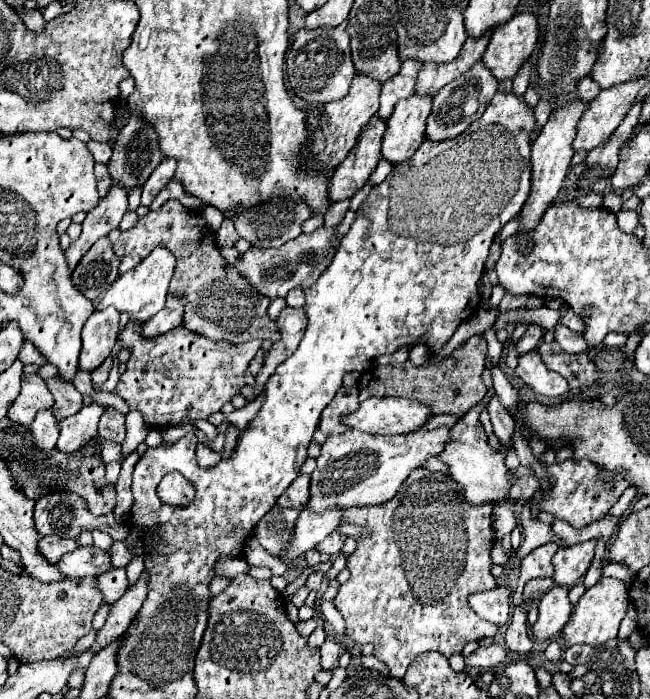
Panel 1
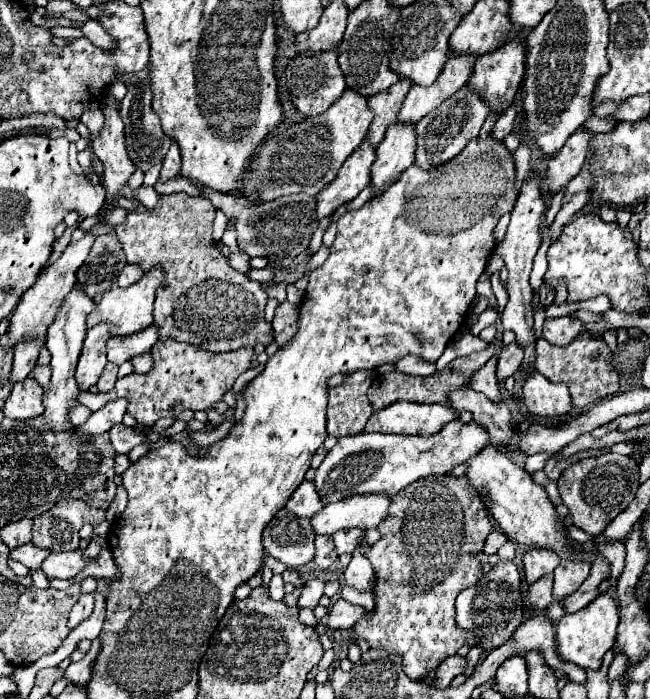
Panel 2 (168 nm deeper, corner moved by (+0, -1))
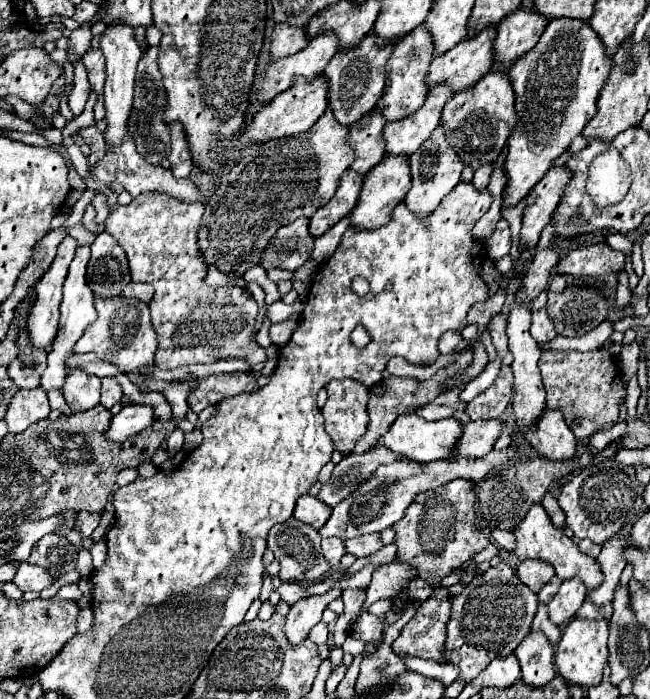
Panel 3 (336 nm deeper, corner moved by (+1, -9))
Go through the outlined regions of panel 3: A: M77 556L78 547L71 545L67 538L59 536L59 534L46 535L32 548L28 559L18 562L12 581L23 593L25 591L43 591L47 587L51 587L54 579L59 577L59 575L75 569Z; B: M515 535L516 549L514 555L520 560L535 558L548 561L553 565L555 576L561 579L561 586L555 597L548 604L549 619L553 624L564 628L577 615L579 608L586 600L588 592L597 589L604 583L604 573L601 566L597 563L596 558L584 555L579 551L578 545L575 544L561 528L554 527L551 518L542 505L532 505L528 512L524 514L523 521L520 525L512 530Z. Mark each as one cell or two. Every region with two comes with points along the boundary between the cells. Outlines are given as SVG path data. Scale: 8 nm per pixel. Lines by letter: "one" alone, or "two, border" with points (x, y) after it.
A: two, border (26, 561), (42, 566), (54, 578)
B: two, border (562, 582), (568, 578), (577, 577), (587, 592)

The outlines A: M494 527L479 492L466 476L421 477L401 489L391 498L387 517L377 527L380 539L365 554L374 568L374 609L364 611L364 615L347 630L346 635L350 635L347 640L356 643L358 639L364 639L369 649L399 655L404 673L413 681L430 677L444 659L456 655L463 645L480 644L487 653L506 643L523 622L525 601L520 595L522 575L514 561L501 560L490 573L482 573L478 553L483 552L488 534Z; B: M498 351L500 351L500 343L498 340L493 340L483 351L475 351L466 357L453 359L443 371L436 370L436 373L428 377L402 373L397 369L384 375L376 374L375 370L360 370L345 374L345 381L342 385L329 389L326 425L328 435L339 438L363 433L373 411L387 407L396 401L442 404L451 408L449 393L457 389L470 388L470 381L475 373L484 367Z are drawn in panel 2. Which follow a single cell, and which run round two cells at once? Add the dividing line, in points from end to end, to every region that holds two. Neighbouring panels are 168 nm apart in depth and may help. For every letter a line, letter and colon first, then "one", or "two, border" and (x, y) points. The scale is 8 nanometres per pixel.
A: two, border (483, 574), (454, 600), (455, 622), (462, 629), (474, 631), (478, 643)
B: two, border (376, 374), (366, 392), (366, 397), (374, 410)

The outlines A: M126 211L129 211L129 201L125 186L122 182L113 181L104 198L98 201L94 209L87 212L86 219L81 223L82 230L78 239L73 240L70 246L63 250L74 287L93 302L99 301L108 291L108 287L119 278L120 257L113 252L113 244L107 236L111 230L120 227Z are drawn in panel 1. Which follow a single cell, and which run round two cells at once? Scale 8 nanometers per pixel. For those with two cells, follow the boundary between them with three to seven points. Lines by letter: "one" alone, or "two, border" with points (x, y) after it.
A: two, border (106, 237), (99, 238), (87, 250), (71, 272)

